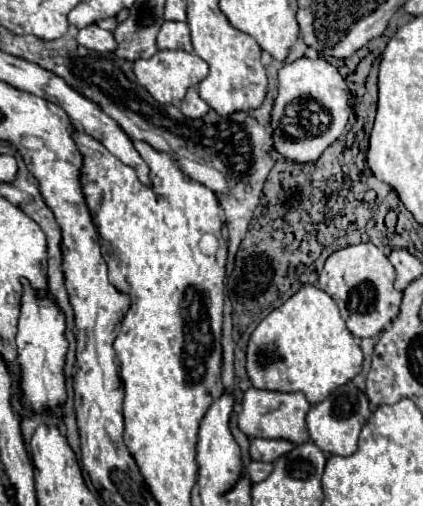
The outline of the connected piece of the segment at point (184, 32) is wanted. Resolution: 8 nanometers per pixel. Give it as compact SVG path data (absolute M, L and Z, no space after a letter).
M166 21L158 33L158 49L182 49L192 51L190 45L190 29L186 23Z

